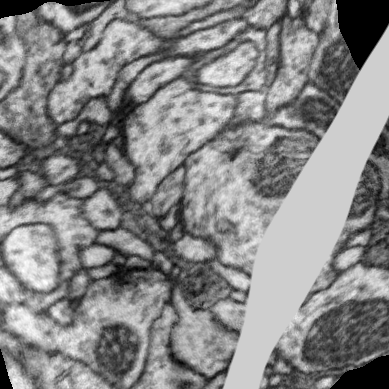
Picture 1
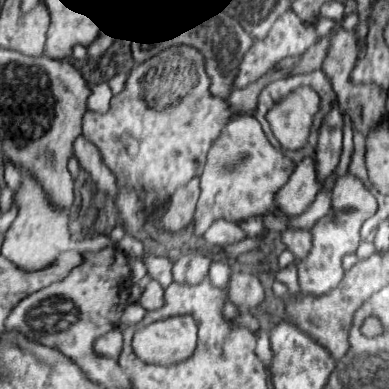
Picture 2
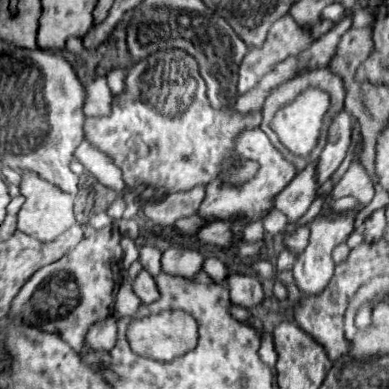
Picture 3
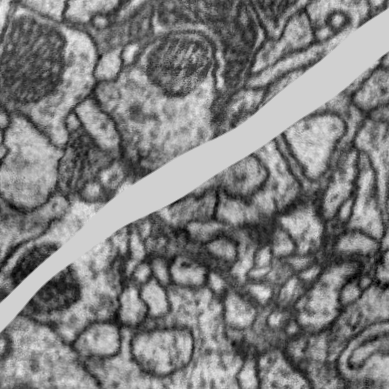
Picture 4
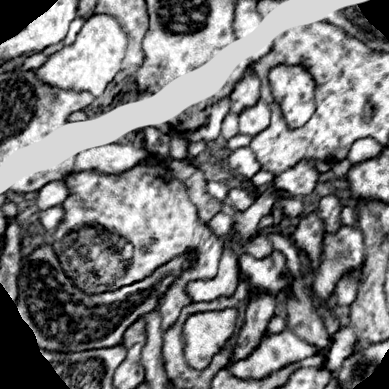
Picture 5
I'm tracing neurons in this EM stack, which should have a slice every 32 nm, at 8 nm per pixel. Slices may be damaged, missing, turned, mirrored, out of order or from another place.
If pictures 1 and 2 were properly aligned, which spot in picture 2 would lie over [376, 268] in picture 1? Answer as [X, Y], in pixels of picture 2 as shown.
[81, 78]

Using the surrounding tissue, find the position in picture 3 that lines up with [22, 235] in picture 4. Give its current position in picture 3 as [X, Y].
[40, 260]

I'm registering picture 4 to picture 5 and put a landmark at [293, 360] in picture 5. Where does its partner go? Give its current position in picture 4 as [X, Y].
[379, 212]

